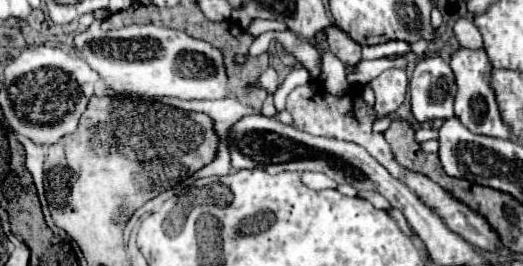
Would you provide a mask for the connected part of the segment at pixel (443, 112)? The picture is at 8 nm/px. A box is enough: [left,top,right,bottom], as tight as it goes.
[409,57,457,123]

